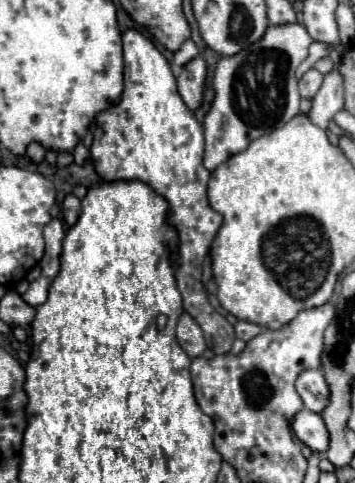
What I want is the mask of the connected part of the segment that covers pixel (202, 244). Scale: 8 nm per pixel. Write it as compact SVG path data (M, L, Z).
M139 31L123 33L125 89L119 103L101 111L95 119L91 159L101 179L139 179L163 195L169 205L169 221L179 231L179 249L173 255L177 287L183 297L183 309L199 323L207 347L217 355L229 353L235 341L233 325L219 315L203 291L201 269L205 255L223 223L223 217L211 209L207 199L209 171L203 167L203 127L177 91L175 77L163 53Z

